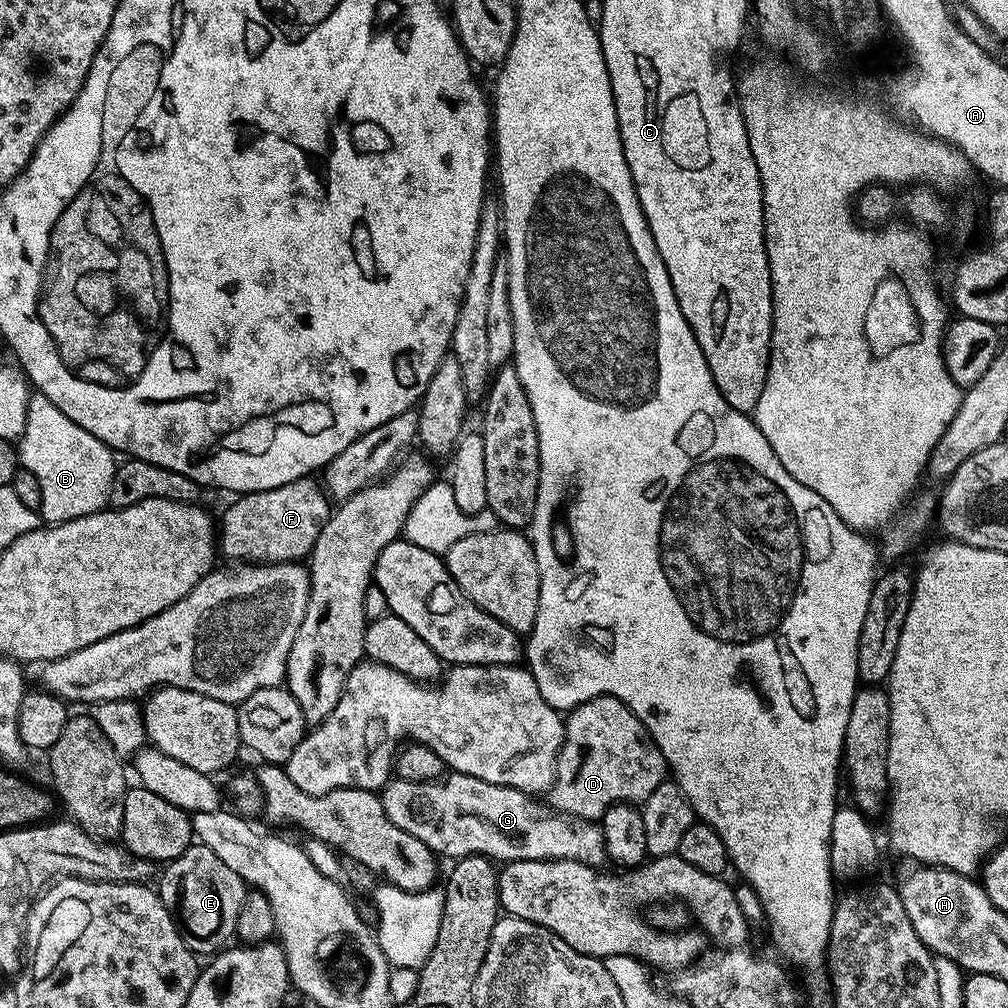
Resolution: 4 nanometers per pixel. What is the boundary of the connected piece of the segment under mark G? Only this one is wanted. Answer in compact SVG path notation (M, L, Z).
M449 771L439 780L426 782L406 782L399 778L392 778L384 785L379 797L386 810L386 818L390 818L390 822L394 822L398 830L406 830L406 834L414 834L418 842L422 842L440 858L487 856L493 862L577 860L593 866L600 866L600 863L606 860L604 830L599 823L573 819L548 806L540 808L539 802L536 801L539 799L533 798L527 792L482 782L482 778L474 778L461 772Z

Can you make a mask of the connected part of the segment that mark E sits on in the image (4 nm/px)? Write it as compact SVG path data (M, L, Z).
M199 842L193 843L165 868L168 869L165 872L163 869L158 880L160 901L168 907L168 916L180 923L178 930L186 946L197 954L219 953L235 937L238 914L244 905L244 879L234 874L214 850Z

